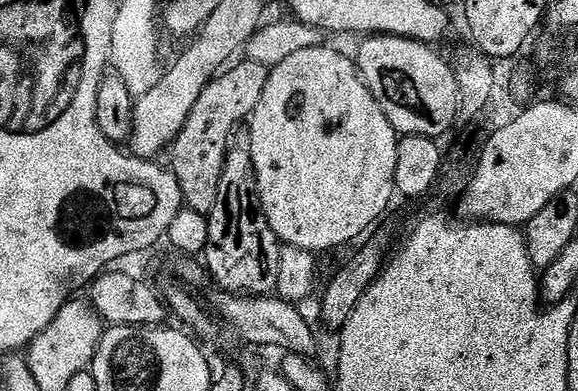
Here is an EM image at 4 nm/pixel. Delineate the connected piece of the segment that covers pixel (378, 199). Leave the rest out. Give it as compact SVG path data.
M315 46L312 49L298 51L297 54L291 55L289 59L285 59L283 63L272 68L267 74L265 91L261 94L261 103L257 103L257 107L250 115L250 125L251 142L249 142L249 148L253 167L257 171L259 202L269 227L273 227L273 231L279 236L283 245L301 247L312 255L320 255L319 253L327 253L330 249L339 249L342 245L349 244L350 241L356 240L355 242L358 242L376 224L374 221L390 207L391 197L396 196L395 176L397 175L397 147L399 146L400 134L396 133L395 128L389 123L385 111L381 111L377 99L373 99L369 87L359 76L356 62L339 55L330 47Z

